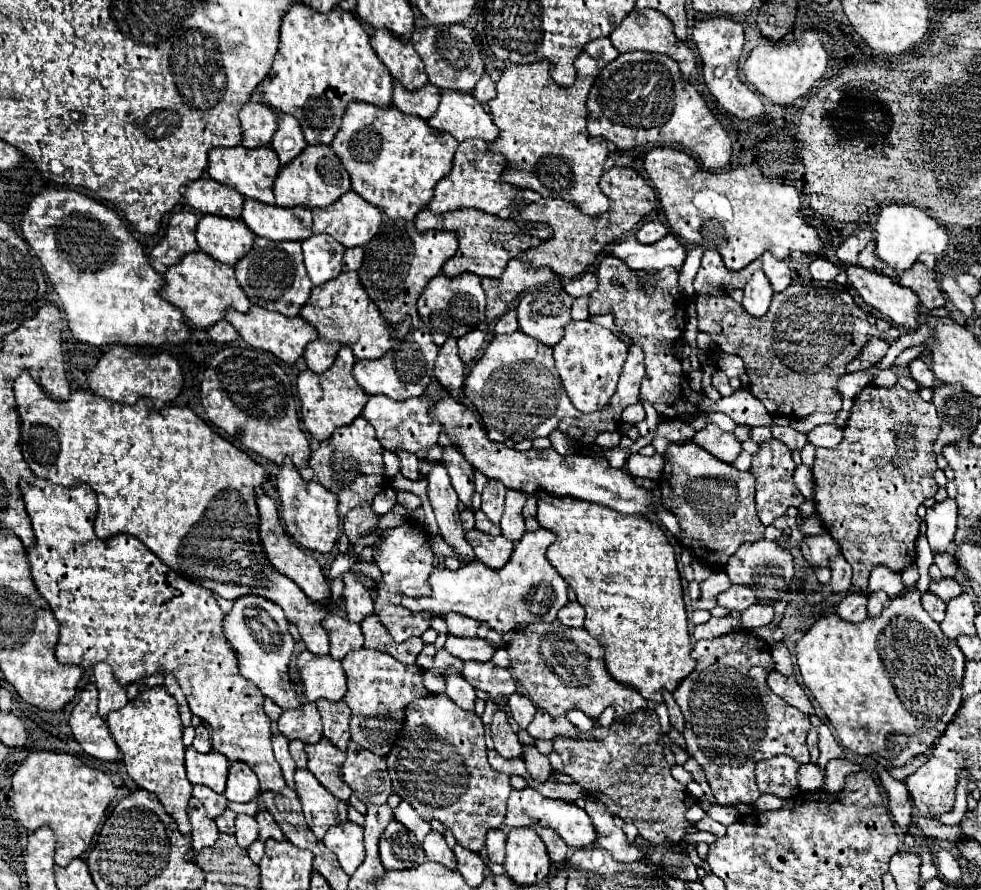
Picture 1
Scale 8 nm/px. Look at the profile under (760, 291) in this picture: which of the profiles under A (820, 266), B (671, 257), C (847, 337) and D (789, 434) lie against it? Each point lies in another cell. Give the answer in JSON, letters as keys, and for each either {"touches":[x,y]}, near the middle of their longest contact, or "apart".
{"A":"apart","B":"apart","C":{"touches":[757,315]},"D":"apart"}

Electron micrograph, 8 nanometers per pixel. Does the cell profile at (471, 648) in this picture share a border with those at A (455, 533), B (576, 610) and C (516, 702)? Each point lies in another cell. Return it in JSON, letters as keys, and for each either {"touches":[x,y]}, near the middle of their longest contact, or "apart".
{"A":"apart","B":"apart","C":"apart"}

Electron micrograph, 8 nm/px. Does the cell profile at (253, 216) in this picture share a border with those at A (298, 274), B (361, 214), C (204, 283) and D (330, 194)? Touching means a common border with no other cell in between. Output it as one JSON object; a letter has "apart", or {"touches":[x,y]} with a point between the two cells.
{"A":{"touches":[277,240]},"B":{"touches":[311,222]},"C":"apart","D":{"touches":[294,206]}}

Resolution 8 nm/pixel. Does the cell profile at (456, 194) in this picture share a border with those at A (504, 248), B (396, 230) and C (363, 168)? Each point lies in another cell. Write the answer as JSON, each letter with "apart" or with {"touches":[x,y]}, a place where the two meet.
{"A":{"touches":[460,208]},"B":"apart","C":{"touches":[445,176]}}

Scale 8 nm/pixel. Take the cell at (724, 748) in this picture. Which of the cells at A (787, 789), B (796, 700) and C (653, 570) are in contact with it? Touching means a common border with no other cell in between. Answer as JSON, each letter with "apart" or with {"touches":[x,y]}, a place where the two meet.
{"A":{"touches":[766,759]},"B":{"touches":[782,698]},"C":{"touches":[692,669]}}

